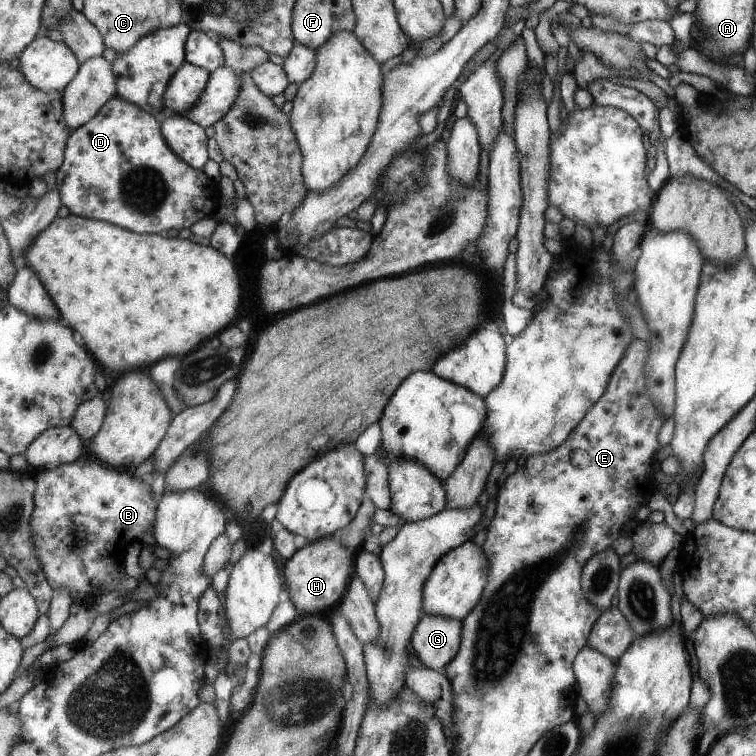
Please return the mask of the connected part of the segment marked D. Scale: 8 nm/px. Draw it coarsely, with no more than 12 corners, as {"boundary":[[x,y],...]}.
{"boundary":[[117,96],[69,134],[70,214],[137,234],[189,228],[218,182]]}

